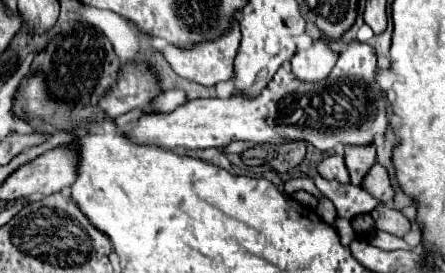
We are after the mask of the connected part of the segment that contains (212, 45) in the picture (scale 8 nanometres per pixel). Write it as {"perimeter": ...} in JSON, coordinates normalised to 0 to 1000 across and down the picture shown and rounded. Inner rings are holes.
{"perimeter":[[[528,77],[519,114],[506,121],[497,143],[488,150],[461,150],[461,158],[447,158],[447,165],[434,165],[416,187],[407,187],[402,172],[389,172],[389,165],[357,165],[353,187],[366,194],[366,209],[375,216],[375,231],[389,245],[389,260],[398,275],[411,275],[416,289],[429,289],[447,311],[461,311],[461,319],[479,319],[497,297],[519,297],[524,289],[524,223],[528,223],[528,201],[533,201],[533,172],[537,172],[537,150],[542,150],[542,128],[537,128],[537,84]]]}

